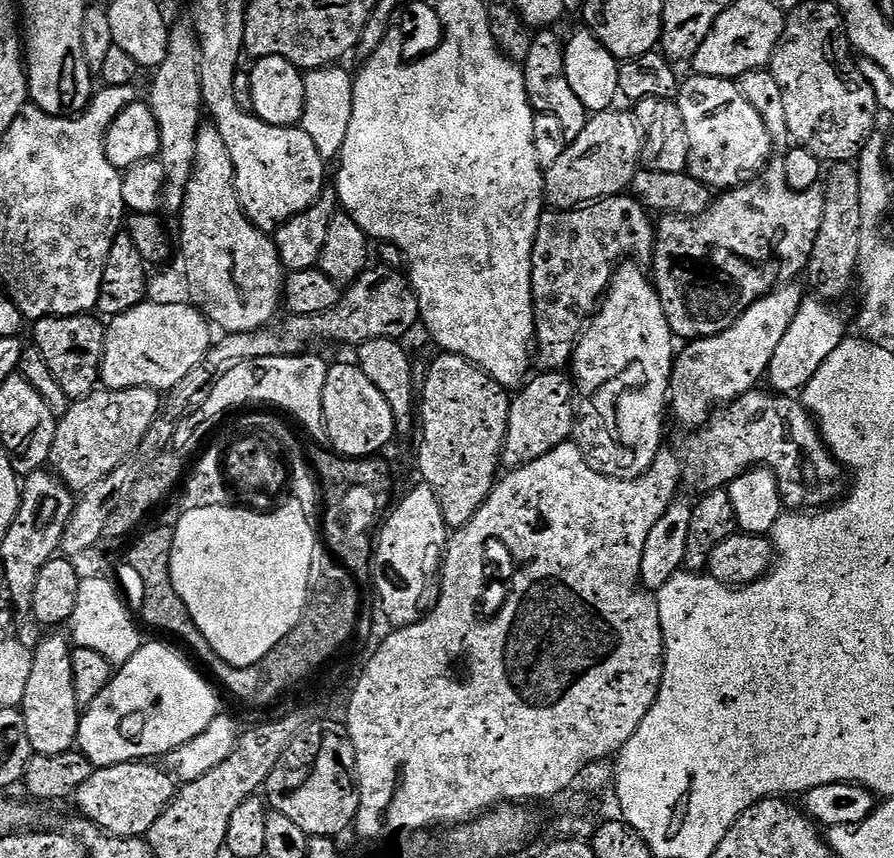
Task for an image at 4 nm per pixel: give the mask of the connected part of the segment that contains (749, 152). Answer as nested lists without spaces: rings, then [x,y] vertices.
[[[689,75],[688,81],[681,83],[678,88],[678,103],[682,122],[686,126],[686,138],[688,139],[688,166],[689,176],[698,178],[713,190],[731,190],[740,187],[741,184],[755,180],[765,168],[769,160],[773,159],[772,144],[773,136],[768,132],[766,122],[746,102],[746,98],[740,93],[739,83],[713,76]]]

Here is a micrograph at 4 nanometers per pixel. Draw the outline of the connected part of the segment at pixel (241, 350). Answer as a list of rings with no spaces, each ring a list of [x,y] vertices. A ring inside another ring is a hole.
[[[383,266],[368,267],[353,284],[347,285],[334,310],[309,316],[289,315],[287,319],[281,319],[269,327],[253,332],[230,332],[221,335],[207,352],[206,358],[165,395],[161,413],[155,422],[172,424],[172,429],[176,430],[192,408],[205,400],[218,377],[230,374],[234,366],[251,364],[254,358],[290,356],[307,349],[304,348],[307,344],[316,344],[319,340],[337,340],[340,344],[359,346],[374,338],[404,338],[415,324],[417,327],[421,323],[418,298],[409,277],[403,271]]]

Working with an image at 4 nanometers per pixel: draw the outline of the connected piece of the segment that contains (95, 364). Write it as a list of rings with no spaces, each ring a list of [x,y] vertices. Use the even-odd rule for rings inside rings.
[[[95,315],[82,316],[47,316],[35,321],[36,340],[34,347],[46,358],[50,370],[54,370],[54,378],[58,378],[58,386],[66,390],[69,401],[84,400],[92,392],[97,391],[100,384],[100,363],[104,357],[104,334],[106,324]]]

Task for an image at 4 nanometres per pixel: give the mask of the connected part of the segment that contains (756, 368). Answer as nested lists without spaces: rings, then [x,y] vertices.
[[[793,282],[791,284],[784,284],[781,288],[776,289],[774,292],[768,293],[758,302],[754,302],[748,307],[744,313],[739,316],[734,322],[734,326],[730,326],[724,332],[720,332],[717,336],[701,336],[699,340],[693,340],[683,345],[684,349],[675,353],[672,362],[672,382],[670,385],[670,412],[676,415],[676,420],[684,428],[696,428],[695,430],[703,429],[704,425],[708,422],[708,417],[712,415],[713,411],[719,409],[725,404],[732,403],[733,400],[737,400],[740,396],[745,396],[747,392],[753,391],[757,387],[756,384],[765,379],[768,367],[770,366],[770,358],[774,358],[774,350],[778,350],[778,342],[782,342],[782,334],[786,334],[786,330],[790,326],[790,322],[794,322],[794,314],[798,314],[800,309],[800,303],[806,299],[806,292],[803,287],[799,288],[799,283]]]

